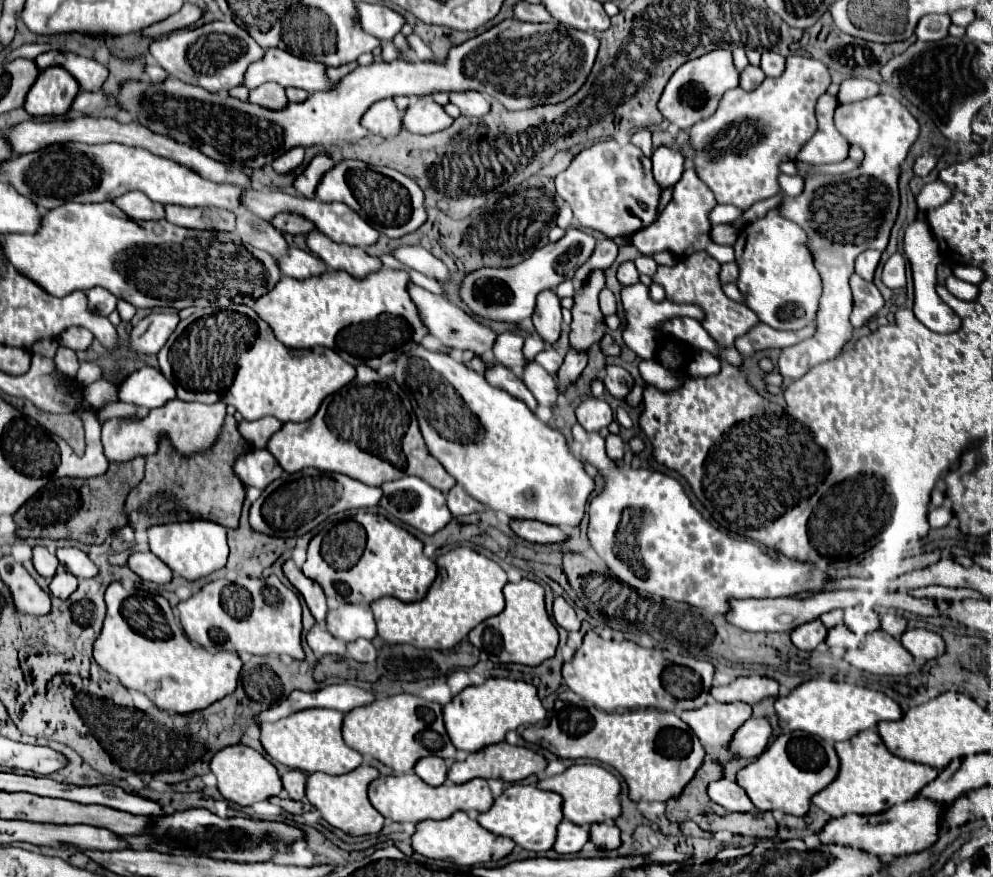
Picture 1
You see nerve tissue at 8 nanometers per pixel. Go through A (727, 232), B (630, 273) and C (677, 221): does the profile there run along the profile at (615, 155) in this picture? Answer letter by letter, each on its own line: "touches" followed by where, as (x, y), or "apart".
A: apart
B: apart
C: touches (645, 226)

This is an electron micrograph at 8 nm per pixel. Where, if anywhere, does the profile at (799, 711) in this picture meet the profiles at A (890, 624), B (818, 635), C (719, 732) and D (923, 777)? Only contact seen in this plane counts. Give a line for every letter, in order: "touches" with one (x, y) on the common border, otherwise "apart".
A: apart
B: apart
C: apart
D: touches (854, 734)

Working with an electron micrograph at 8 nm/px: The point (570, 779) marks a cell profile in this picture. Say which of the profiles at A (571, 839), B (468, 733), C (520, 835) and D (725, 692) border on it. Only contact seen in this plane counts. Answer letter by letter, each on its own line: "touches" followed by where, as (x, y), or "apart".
A: touches (575, 822)
B: apart
C: touches (558, 794)
D: apart

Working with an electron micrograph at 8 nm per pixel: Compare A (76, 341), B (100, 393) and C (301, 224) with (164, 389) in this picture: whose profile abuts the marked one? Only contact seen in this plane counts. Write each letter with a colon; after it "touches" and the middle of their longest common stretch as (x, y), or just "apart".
A: apart
B: touches (115, 392)
C: apart

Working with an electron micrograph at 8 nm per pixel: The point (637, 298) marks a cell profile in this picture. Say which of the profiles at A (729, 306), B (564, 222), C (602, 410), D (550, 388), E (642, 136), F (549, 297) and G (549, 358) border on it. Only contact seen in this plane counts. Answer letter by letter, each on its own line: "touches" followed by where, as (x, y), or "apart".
A: touches (688, 303)
B: apart
C: apart
D: apart
E: apart
F: apart
G: apart

